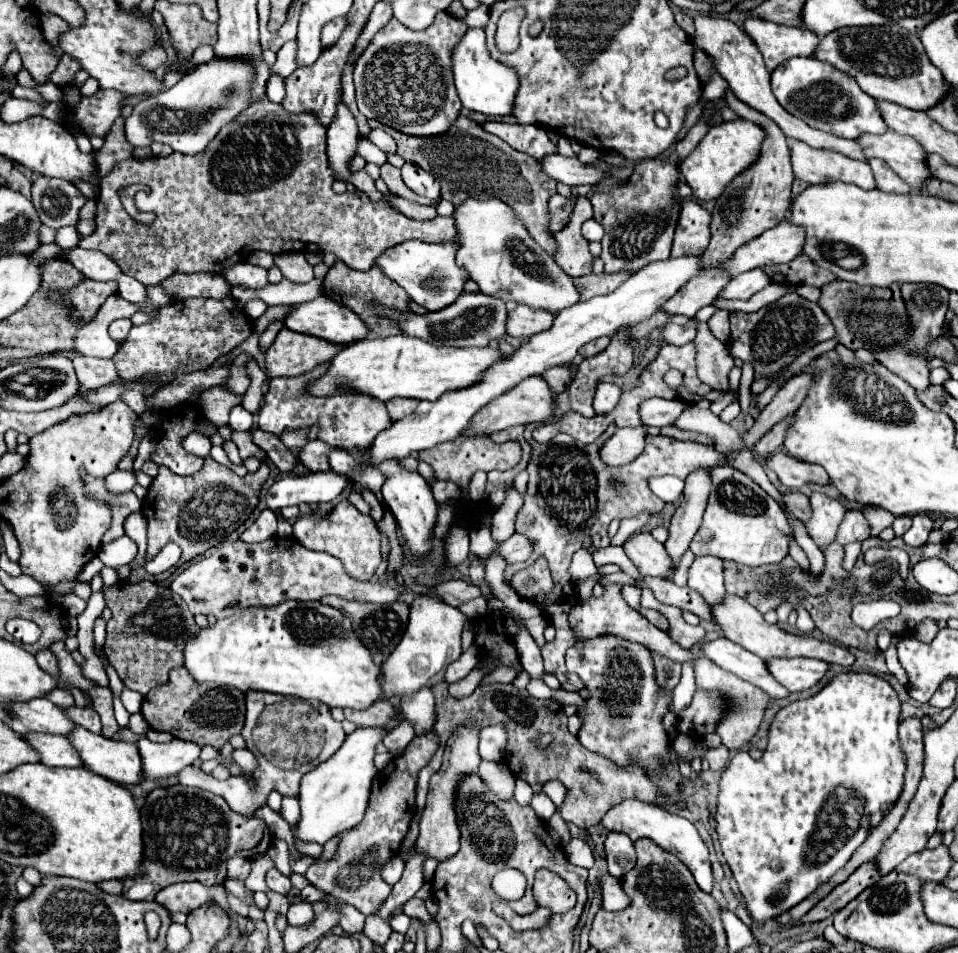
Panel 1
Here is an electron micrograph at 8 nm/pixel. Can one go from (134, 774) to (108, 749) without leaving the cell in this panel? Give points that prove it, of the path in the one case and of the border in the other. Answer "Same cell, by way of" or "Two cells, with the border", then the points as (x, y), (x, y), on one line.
Same cell, by way of (123, 762)

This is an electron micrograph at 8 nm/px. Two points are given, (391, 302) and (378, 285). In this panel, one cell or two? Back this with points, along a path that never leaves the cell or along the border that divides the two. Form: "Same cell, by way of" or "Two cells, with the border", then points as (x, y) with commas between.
Same cell, by way of (388, 292)

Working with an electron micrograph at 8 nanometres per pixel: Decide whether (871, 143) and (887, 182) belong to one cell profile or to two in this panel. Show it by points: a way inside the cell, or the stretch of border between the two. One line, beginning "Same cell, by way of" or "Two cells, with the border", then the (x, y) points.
Two cells, with the border (868, 159), (879, 159), (886, 162), (888, 167), (891, 167), (891, 170), (896, 172), (896, 175), (899, 175), (909, 184), (912, 191)

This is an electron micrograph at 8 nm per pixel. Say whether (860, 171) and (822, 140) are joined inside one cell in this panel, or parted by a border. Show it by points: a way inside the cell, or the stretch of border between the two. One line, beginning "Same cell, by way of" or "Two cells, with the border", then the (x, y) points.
Two cells, with the border (789, 140), (800, 140), (802, 143), (811, 146), (811, 148), (838, 152), (843, 154), (843, 156), (847, 156), (847, 158), (868, 162)

